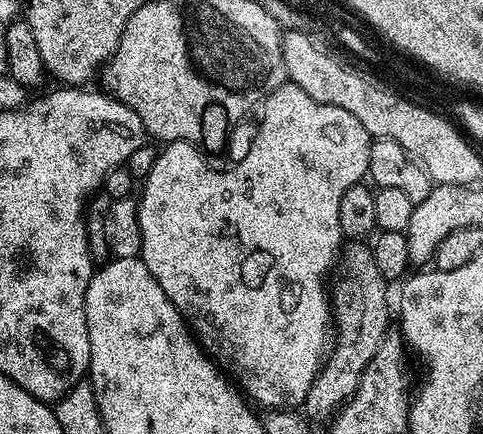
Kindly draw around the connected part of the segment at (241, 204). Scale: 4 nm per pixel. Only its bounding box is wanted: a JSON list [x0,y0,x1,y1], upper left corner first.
[137,82,373,410]

